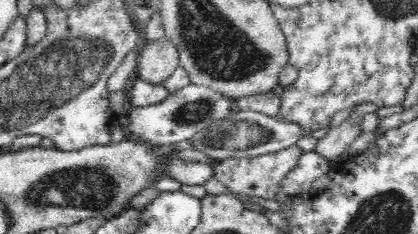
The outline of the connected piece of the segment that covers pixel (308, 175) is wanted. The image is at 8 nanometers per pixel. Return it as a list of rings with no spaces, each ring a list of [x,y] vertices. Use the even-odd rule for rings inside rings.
[[[315,151],[304,152],[297,166],[282,180],[279,187],[280,193],[294,196],[310,191],[311,183],[333,167],[329,162],[330,160],[324,159]]]

